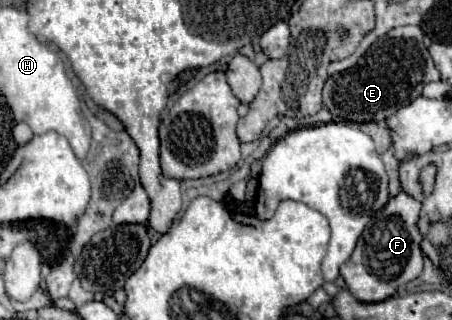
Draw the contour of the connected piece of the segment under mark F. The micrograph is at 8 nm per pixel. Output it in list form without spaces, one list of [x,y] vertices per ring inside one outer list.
[[[401,192],[391,198],[389,204],[377,212],[371,222],[365,226],[361,240],[357,242],[351,258],[341,266],[341,276],[345,278],[347,290],[361,302],[383,302],[391,298],[399,286],[415,280],[423,270],[423,254],[421,254],[421,234],[417,228],[421,204]]]

